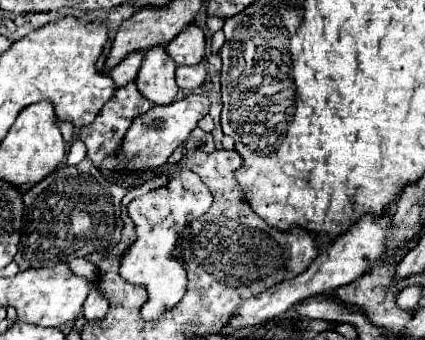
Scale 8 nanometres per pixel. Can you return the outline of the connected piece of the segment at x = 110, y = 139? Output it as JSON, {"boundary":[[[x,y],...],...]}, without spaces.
{"boundary":[[[128,82],[126,86],[118,88],[116,94],[114,94],[114,96],[104,104],[104,108],[98,112],[96,120],[94,120],[92,124],[88,124],[88,126],[82,126],[80,132],[78,132],[78,140],[82,140],[84,146],[86,146],[86,156],[88,156],[96,166],[100,166],[100,164],[104,162],[104,158],[118,156],[118,150],[120,150],[122,138],[124,138],[124,134],[126,134],[126,130],[128,130],[128,124],[132,124],[132,120],[134,120],[138,114],[142,114],[142,112],[146,112],[146,110],[150,110],[150,108],[152,108],[152,102],[146,100],[146,98],[142,98],[142,94],[140,94],[138,86],[136,86],[136,82]]]}

